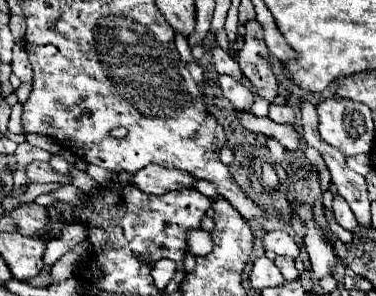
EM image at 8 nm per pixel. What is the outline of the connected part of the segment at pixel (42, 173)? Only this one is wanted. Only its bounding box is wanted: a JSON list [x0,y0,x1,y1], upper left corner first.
[26,161,72,185]

